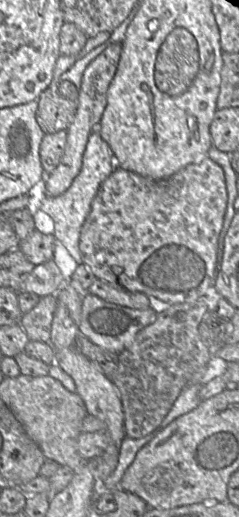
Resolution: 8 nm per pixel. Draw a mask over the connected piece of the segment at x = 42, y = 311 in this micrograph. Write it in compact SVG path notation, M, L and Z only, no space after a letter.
M50 294L40 298L31 311L22 315L19 324L26 332L29 340L50 342L56 306L56 294Z

